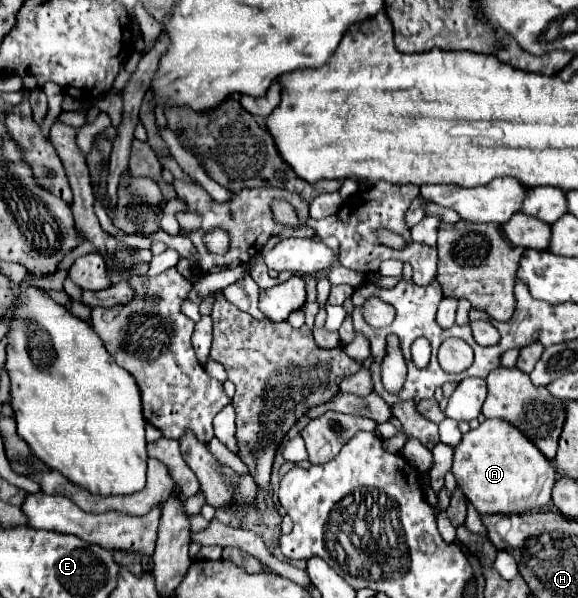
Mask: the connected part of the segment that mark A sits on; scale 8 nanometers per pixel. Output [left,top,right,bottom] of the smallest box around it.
[452,419,556,515]

